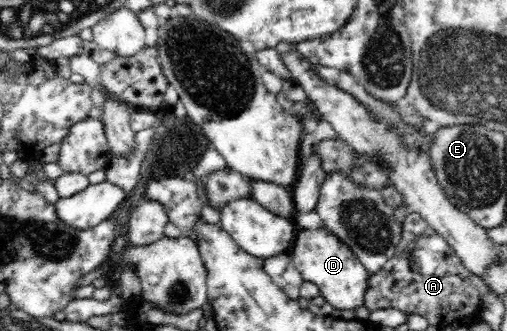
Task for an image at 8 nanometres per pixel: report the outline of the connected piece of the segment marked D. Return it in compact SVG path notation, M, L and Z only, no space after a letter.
M322 229L298 230L292 249L288 253L292 264L304 278L320 288L320 295L336 309L356 309L364 305L364 294L368 287L368 272L350 246L334 236L334 233Z

